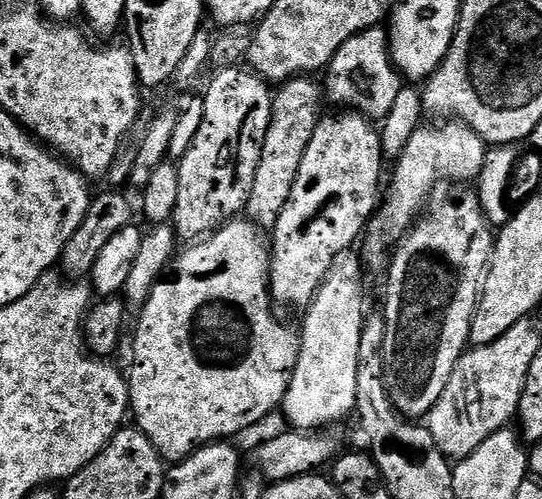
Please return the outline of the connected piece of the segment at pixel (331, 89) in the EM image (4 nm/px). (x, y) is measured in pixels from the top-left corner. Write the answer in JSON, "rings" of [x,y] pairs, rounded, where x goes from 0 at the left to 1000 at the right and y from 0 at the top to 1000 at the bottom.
{"rings":[[[705,54],[673,56],[659,70],[644,76],[644,84],[637,84],[637,92],[629,92],[629,100],[622,100],[622,108],[611,118],[609,128],[600,138],[603,150],[603,168],[600,160],[600,192],[605,202],[625,208],[618,212],[655,212],[655,206],[670,192],[668,230],[679,236],[708,236],[720,220],[725,218],[725,204],[731,202],[732,188],[740,186],[745,176],[747,160],[734,136],[729,132],[727,120],[721,118],[718,102],[718,72]]]}

